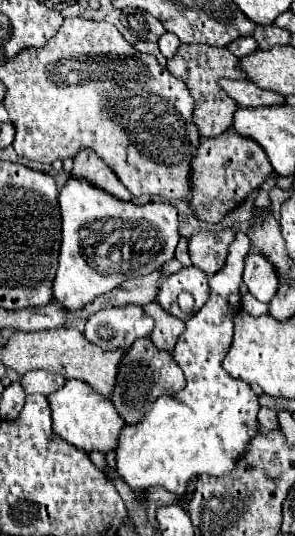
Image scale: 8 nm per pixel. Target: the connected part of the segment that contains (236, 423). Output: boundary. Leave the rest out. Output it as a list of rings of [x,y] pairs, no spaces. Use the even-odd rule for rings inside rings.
[[[238,231],[236,239],[228,247],[226,265],[220,269],[220,273],[214,273],[210,277],[210,299],[208,303],[186,321],[186,331],[180,335],[172,355],[176,363],[182,367],[186,375],[186,387],[180,393],[158,397],[152,405],[152,409],[144,415],[144,421],[136,425],[126,425],[120,433],[118,447],[116,447],[116,471],[120,477],[132,487],[132,491],[142,497],[142,493],[150,487],[164,487],[166,491],[174,493],[179,498],[186,491],[186,483],[202,473],[208,475],[228,475],[234,465],[246,457],[248,441],[260,431],[258,423],[258,397],[250,389],[248,383],[234,379],[222,368],[224,359],[231,345],[234,335],[232,315],[238,311],[238,287],[242,283],[242,269],[244,269],[244,257],[250,251],[250,239]]]

